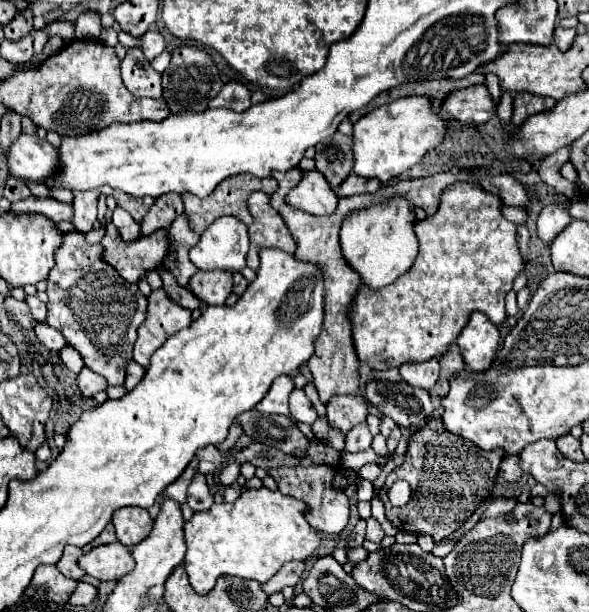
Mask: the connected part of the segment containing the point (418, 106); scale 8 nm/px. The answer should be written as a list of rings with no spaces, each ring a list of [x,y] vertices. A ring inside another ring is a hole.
[[[426,96],[398,98],[372,110],[354,124],[354,172],[364,178],[378,178],[384,184],[398,178],[418,164],[428,150],[434,150],[442,142],[444,126],[444,118],[430,110]]]

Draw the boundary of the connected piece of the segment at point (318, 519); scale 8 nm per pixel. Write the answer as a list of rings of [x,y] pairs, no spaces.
[[[296,466],[296,468],[270,470],[270,476],[278,482],[278,490],[282,494],[294,496],[308,506],[308,512],[306,512],[308,524],[322,534],[340,534],[348,524],[350,502],[342,490],[332,490],[334,474],[336,474],[334,468],[330,468],[330,466],[310,466],[310,468]]]

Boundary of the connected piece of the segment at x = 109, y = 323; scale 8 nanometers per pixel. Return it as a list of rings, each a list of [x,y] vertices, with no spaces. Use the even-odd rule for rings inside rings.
[[[72,230],[64,234],[62,246],[60,250],[56,250],[56,264],[46,280],[48,282],[46,322],[52,328],[60,330],[60,334],[64,334],[66,342],[82,354],[82,360],[90,370],[104,376],[108,384],[122,384],[126,376],[126,364],[132,360],[132,346],[136,342],[136,332],[146,318],[148,300],[138,292],[136,284],[124,282],[124,278],[120,278],[120,274],[116,274],[116,270],[108,262],[104,262],[102,254],[104,254],[104,246],[90,244],[82,232]]]

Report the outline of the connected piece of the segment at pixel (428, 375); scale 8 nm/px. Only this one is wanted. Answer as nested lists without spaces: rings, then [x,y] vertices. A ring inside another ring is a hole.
[[[432,358],[422,364],[404,364],[400,366],[400,376],[412,386],[430,390],[438,380],[438,360]]]

